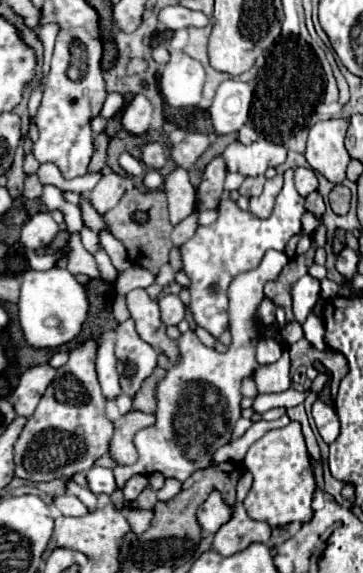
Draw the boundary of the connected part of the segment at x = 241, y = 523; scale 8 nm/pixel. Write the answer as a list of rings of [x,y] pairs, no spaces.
[[[244,471],[239,484],[237,484],[237,502],[235,502],[233,514],[231,514],[229,522],[225,522],[215,534],[213,550],[217,550],[223,556],[241,552],[253,542],[263,542],[263,544],[269,542],[269,536],[271,536],[269,524],[251,520],[243,508],[243,498],[247,496],[251,482],[253,482],[251,474],[249,471]]]

